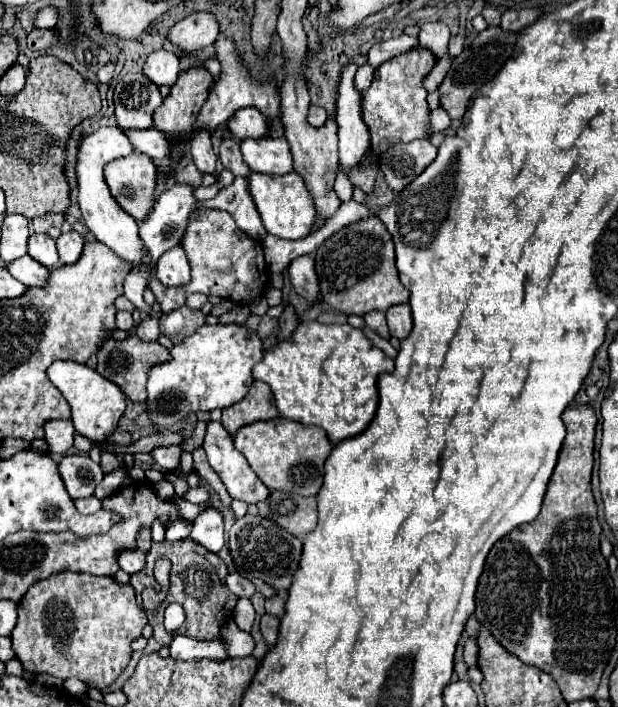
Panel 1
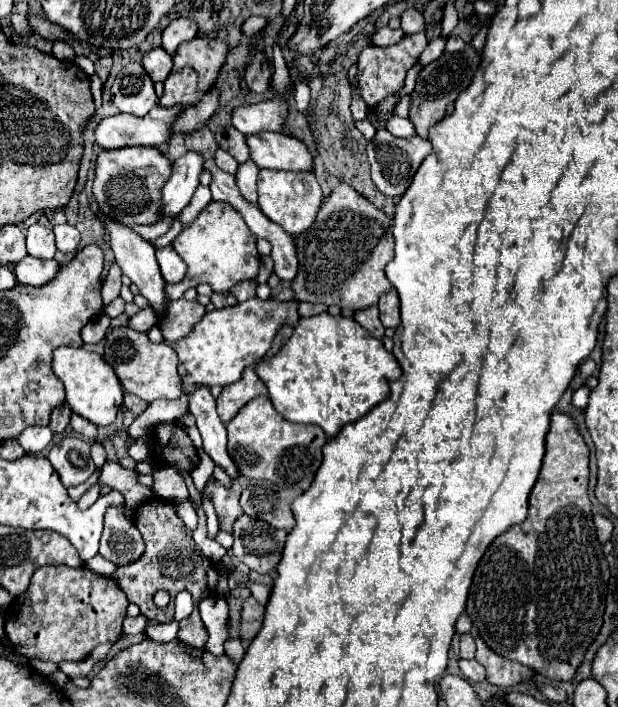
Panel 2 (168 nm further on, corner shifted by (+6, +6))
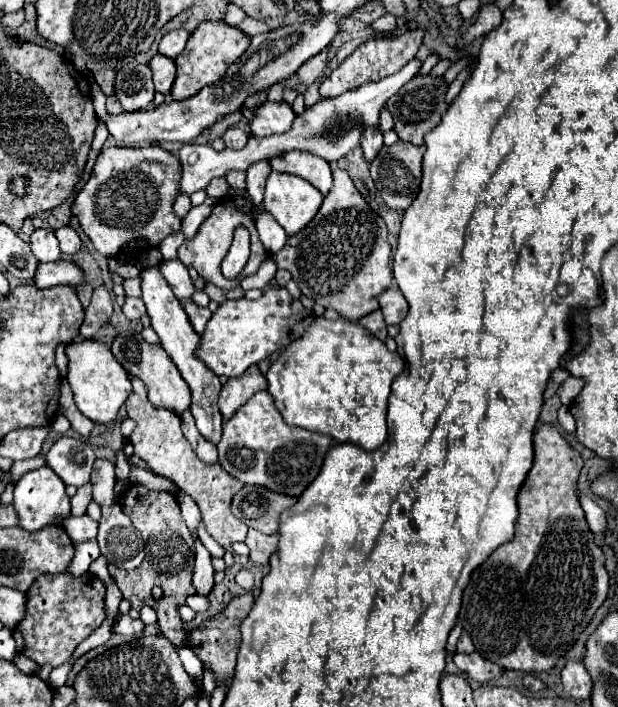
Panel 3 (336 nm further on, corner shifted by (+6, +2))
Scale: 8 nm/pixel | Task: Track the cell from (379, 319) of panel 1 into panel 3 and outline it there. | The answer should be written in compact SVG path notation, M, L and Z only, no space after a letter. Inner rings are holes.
M372 311L370 315L362 317L358 323L360 323L364 329L368 329L374 337L378 337L380 341L386 341L386 337L388 337L388 335L386 335L386 323L384 323L380 311Z

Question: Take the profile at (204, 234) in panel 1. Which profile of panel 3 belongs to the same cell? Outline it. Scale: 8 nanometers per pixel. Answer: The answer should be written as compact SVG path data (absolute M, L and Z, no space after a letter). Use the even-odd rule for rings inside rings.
M220 201L220 203L216 203L216 207L212 209L212 213L204 219L204 223L202 223L200 229L198 229L198 233L196 233L192 239L186 239L186 241L180 245L180 249L178 249L178 259L180 259L186 267L194 267L194 269L198 271L198 275L200 275L206 283L216 285L218 289L228 291L228 289L236 289L244 277L254 275L254 273L258 271L258 267L268 259L268 253L266 253L266 249L262 247L262 243L260 243L260 239L258 239L258 231L256 231L256 227L254 227L252 217L240 213L234 205L230 207L230 203ZM236 225L244 225L244 227L250 231L250 241L252 241L252 243L250 243L250 249L252 249L252 253L250 253L250 259L248 259L246 267L242 269L242 273L240 273L236 279L226 279L226 277L220 273L220 263L222 263L222 259L226 257L226 253L228 253L228 249L230 249L230 245L232 245L232 235L234 235Z

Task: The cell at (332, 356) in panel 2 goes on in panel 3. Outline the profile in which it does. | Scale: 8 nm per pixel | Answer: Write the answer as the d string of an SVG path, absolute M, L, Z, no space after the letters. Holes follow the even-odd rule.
M316 317L312 325L304 331L304 335L294 339L282 351L278 361L270 365L266 379L268 393L274 397L274 405L288 425L324 433L334 437L338 443L354 443L364 447L366 451L374 451L388 437L386 413L390 385L402 371L404 359L398 353L390 353L386 345L372 333L368 333L362 325L346 319L330 321L324 317Z

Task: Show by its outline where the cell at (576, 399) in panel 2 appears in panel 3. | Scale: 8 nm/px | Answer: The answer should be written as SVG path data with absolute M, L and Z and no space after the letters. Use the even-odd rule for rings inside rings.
M562 406L558 410L558 420L566 432L571 434L576 432L576 421L570 413L569 406Z

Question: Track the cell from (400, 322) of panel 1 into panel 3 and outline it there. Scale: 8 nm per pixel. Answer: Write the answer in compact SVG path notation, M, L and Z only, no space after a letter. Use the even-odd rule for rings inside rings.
M396 287L386 289L386 291L378 297L378 303L380 303L380 309L382 309L382 313L384 313L386 325L398 325L398 323L406 317L408 303L406 303L404 295L402 295Z

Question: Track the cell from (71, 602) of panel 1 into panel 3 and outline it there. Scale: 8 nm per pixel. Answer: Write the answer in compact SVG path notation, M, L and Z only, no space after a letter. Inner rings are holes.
M60 573L60 575L40 575L34 583L32 589L26 593L26 615L24 619L14 627L14 641L16 641L16 651L20 655L32 657L38 665L50 663L52 667L58 667L68 661L68 657L74 653L74 649L90 637L104 621L106 621L106 585L92 573L84 573L80 577L72 577L70 573Z

